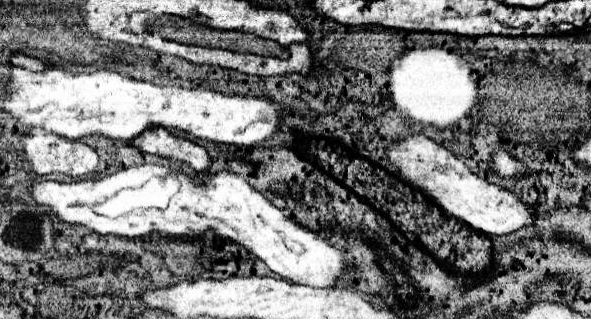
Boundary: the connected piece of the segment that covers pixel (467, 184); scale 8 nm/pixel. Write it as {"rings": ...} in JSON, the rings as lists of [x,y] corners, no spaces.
{"rings":[[[411,135],[403,141],[391,143],[387,157],[395,171],[405,175],[413,183],[413,187],[427,193],[447,215],[467,223],[475,231],[501,237],[535,223],[535,209],[531,205],[523,203],[509,189],[489,183],[485,177],[479,177],[451,151],[437,145],[425,135]]]}

